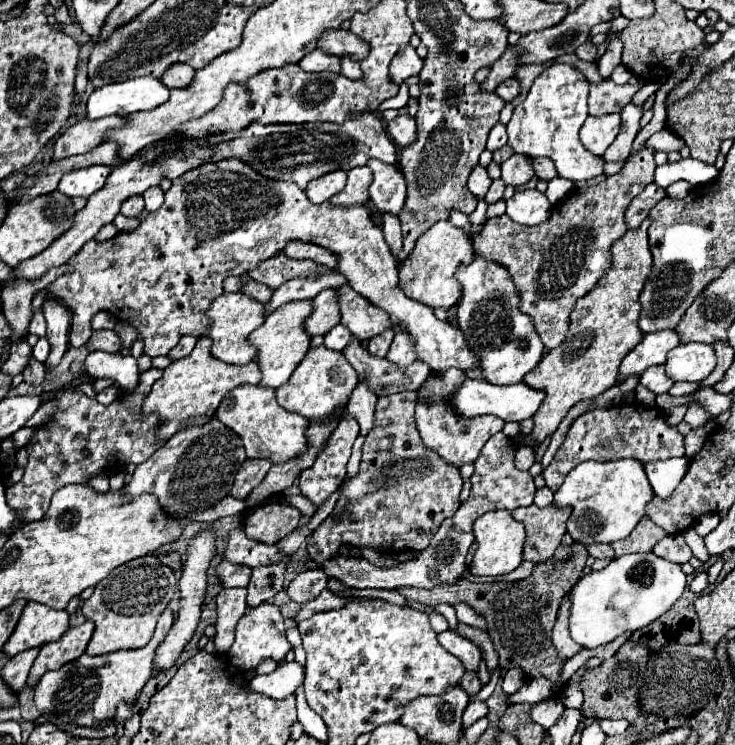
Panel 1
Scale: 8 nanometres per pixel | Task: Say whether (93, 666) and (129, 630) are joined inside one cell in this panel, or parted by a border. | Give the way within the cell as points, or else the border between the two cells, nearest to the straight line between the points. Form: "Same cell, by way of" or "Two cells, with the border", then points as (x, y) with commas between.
Two cells, with the border (85, 654), (100, 656), (145, 647), (153, 637), (160, 615), (168, 608)

